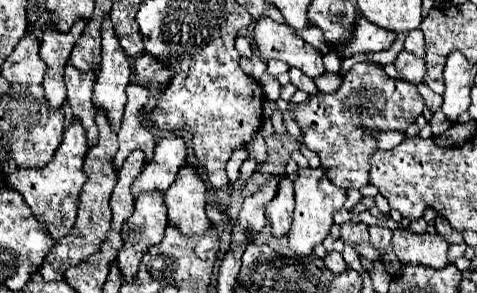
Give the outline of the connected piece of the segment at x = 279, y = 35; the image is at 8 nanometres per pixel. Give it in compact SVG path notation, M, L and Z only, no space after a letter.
M261 17L255 23L255 41L263 59L281 59L311 79L325 73L321 51L303 41L295 29L285 23L281 25L269 17Z

